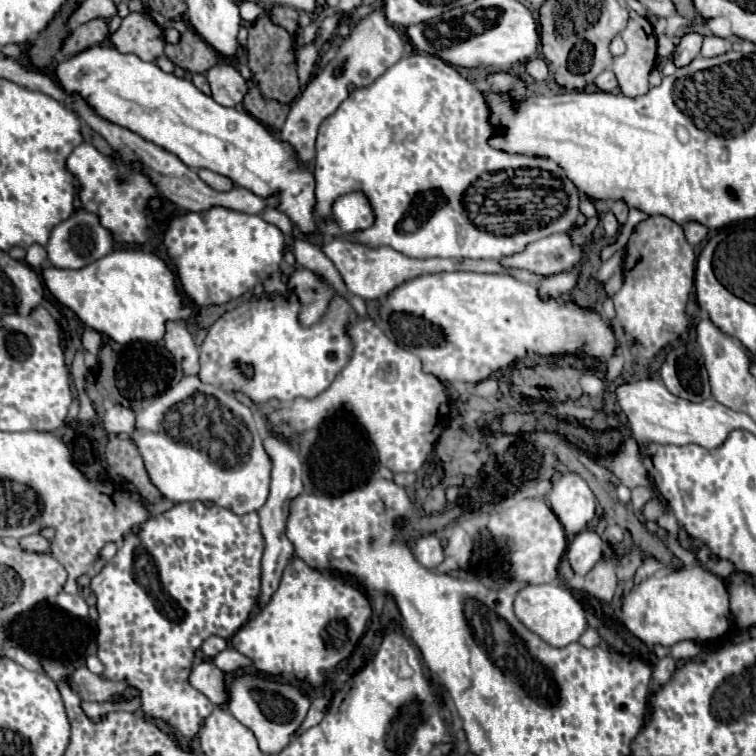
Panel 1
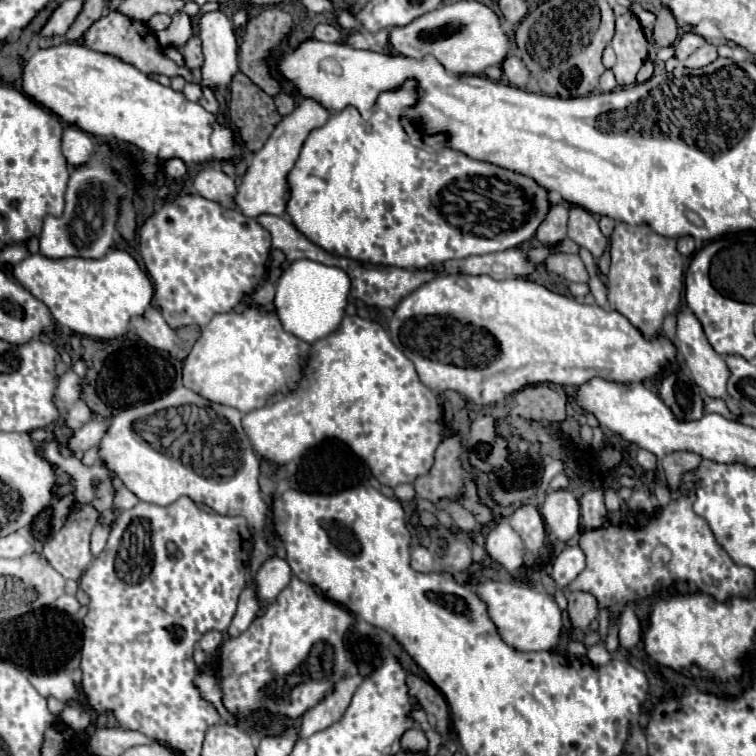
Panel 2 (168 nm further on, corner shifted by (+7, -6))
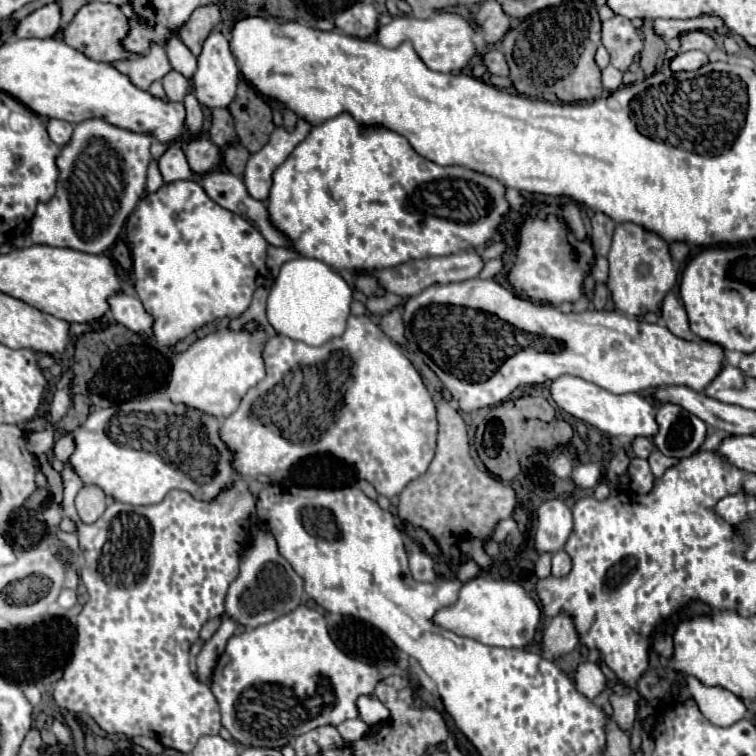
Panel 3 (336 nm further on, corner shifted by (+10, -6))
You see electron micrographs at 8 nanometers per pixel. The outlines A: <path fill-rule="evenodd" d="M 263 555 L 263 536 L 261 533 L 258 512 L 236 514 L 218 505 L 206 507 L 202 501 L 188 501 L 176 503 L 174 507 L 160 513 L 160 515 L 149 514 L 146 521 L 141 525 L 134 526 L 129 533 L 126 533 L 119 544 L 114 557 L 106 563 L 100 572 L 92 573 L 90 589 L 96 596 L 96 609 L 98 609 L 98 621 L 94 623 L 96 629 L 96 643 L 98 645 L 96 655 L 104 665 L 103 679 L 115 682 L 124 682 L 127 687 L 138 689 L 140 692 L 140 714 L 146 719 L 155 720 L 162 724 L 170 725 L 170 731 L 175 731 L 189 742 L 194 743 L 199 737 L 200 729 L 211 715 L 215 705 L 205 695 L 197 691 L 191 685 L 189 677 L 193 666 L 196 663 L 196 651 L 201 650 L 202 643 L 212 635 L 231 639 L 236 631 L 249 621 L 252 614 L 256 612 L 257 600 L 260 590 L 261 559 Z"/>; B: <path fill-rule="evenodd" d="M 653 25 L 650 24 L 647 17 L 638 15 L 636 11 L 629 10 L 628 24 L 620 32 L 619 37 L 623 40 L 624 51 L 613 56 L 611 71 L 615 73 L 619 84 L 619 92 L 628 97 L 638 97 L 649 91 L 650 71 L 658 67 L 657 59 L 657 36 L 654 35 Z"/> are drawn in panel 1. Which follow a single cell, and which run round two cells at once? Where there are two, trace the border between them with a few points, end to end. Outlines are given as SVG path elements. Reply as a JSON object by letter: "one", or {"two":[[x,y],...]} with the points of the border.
{"A":"one","B":"one"}

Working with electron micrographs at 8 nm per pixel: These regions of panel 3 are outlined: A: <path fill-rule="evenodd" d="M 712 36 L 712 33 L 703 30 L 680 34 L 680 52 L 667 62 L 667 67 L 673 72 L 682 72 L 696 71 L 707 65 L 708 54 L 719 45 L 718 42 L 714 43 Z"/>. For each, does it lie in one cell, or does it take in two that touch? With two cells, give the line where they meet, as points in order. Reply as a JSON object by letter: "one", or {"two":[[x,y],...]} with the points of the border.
{"A":{"two":[[680,52],[698,49],[703,50],[707,54]]}}

